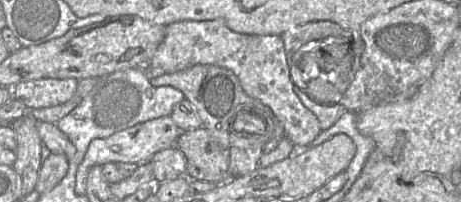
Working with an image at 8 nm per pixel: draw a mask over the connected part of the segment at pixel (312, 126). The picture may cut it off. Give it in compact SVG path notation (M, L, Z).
M220 20L179 21L166 26L166 34L148 66L175 73L195 65L212 64L231 70L243 90L270 107L295 147L310 144L322 131L317 117L307 109L294 91L284 42L279 35L250 35L229 29Z

